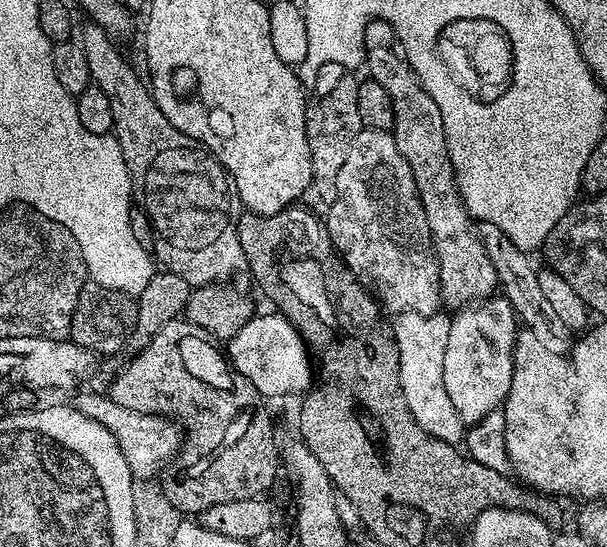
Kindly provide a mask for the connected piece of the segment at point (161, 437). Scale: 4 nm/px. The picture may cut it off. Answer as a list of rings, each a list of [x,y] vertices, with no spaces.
[[[88,389],[82,392],[82,395],[71,399],[71,405],[79,413],[83,413],[83,417],[91,421],[99,421],[99,425],[103,425],[113,434],[117,448],[123,453],[134,480],[149,479],[153,474],[154,478],[181,450],[183,431],[176,422],[164,415],[140,415],[135,413],[135,409],[123,409],[123,405],[115,405],[115,401],[110,399],[108,394]]]

